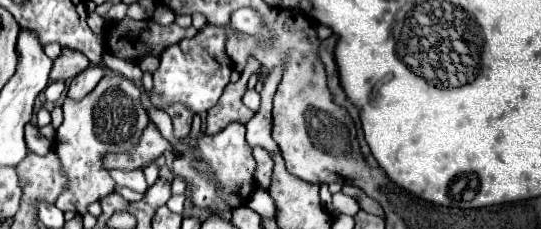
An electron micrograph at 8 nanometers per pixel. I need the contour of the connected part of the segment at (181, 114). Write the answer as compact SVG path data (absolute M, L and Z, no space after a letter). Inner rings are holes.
M173 103L173 105L167 109L167 113L169 113L171 119L173 119L173 135L175 135L177 139L185 139L185 137L189 135L189 131L191 131L193 113L191 113L187 107L183 107L181 103Z

